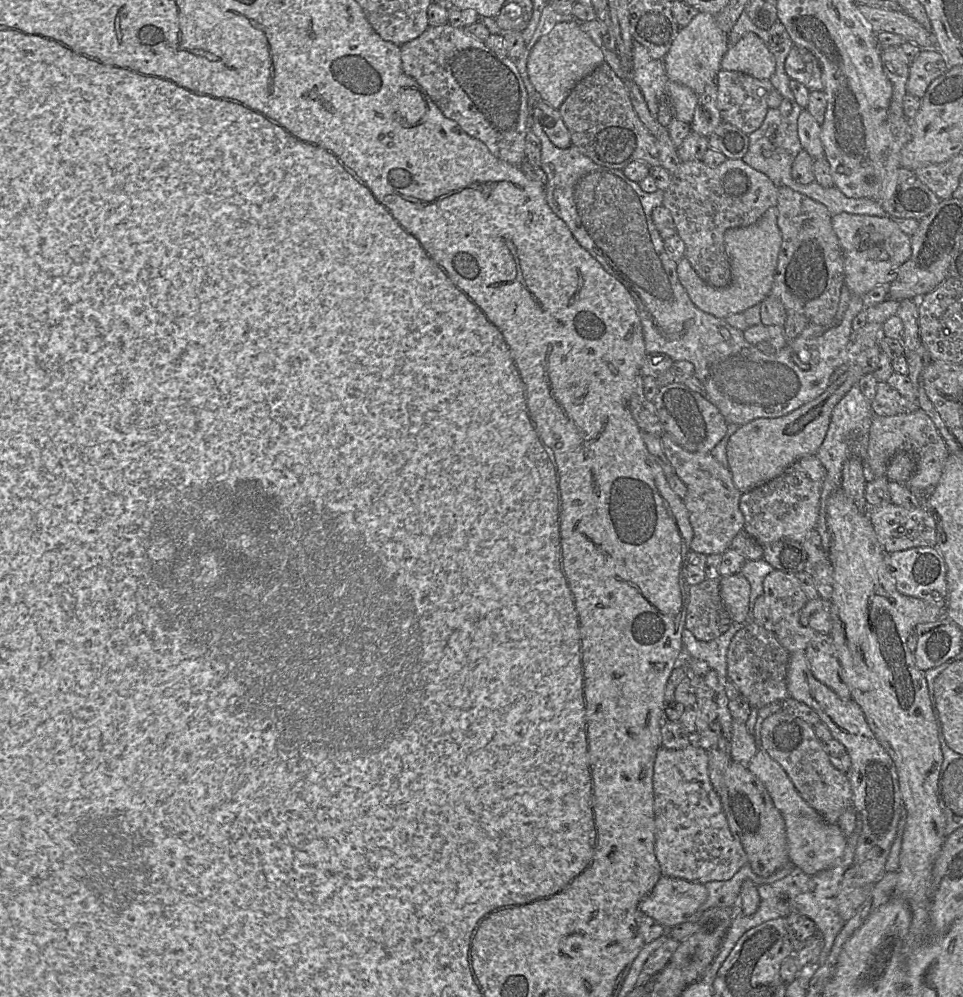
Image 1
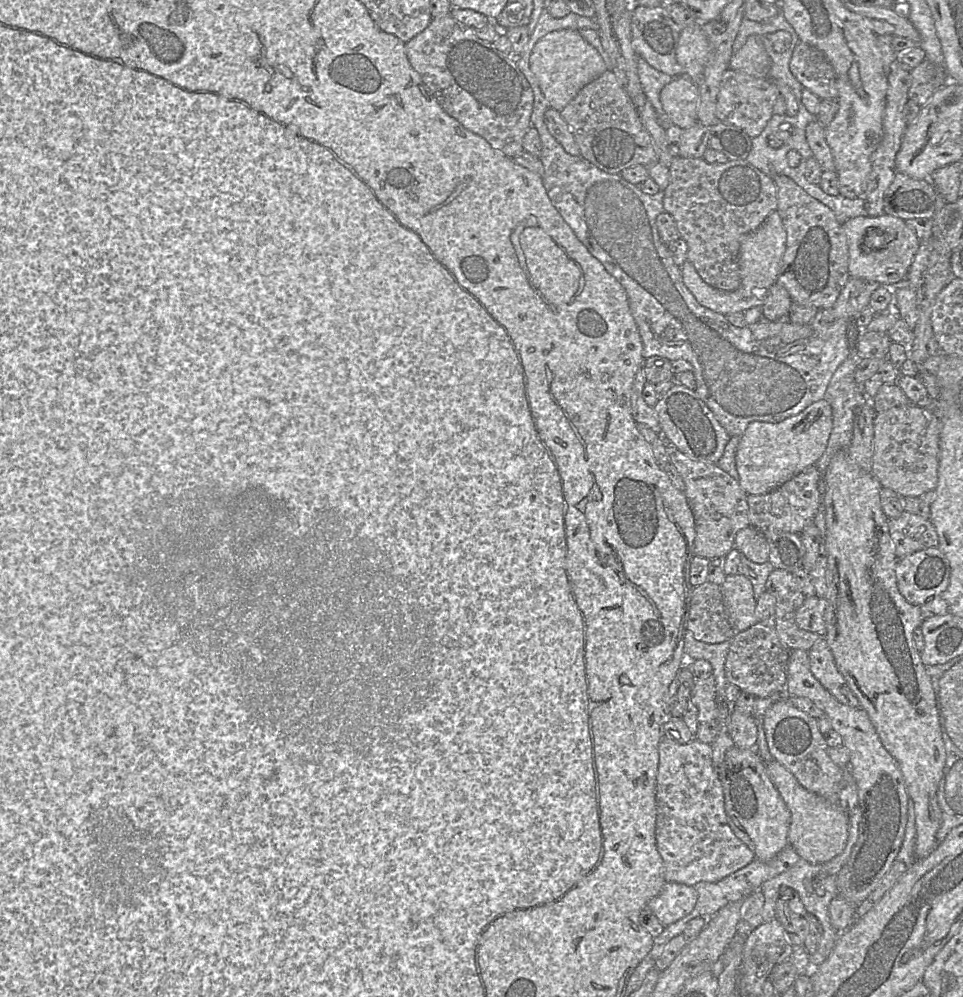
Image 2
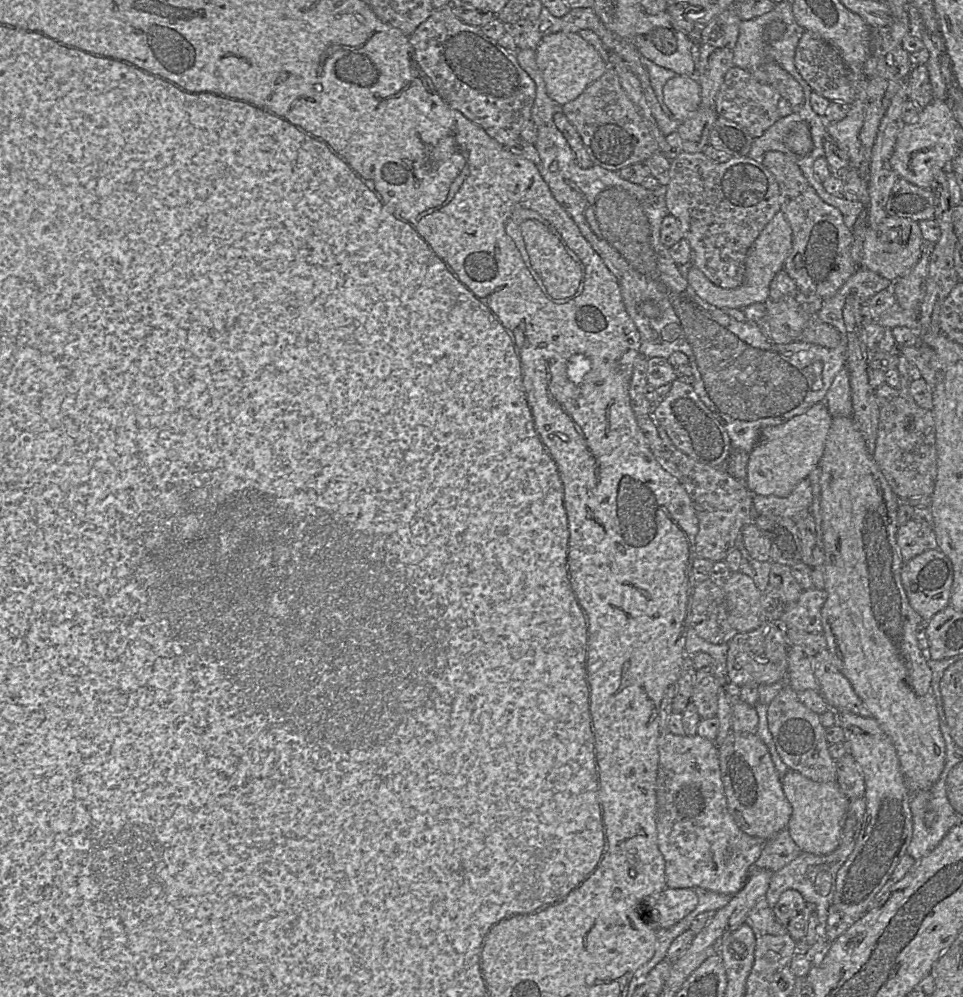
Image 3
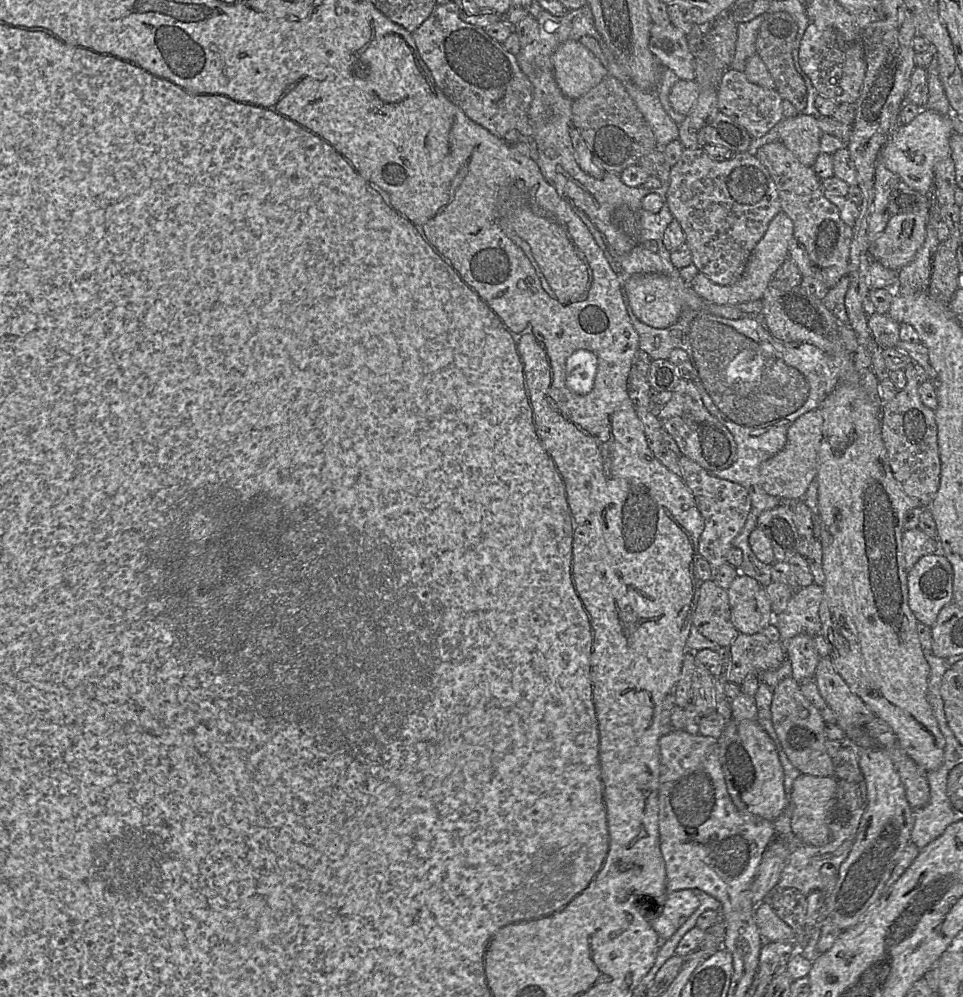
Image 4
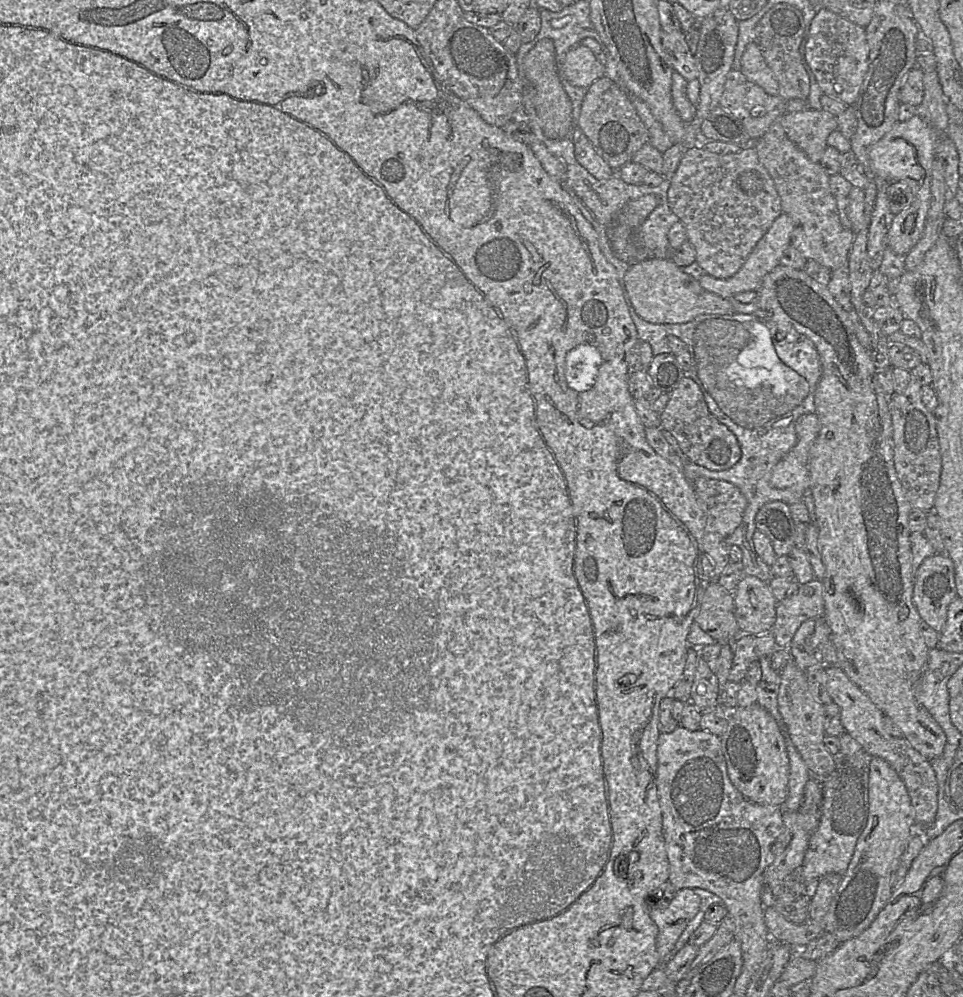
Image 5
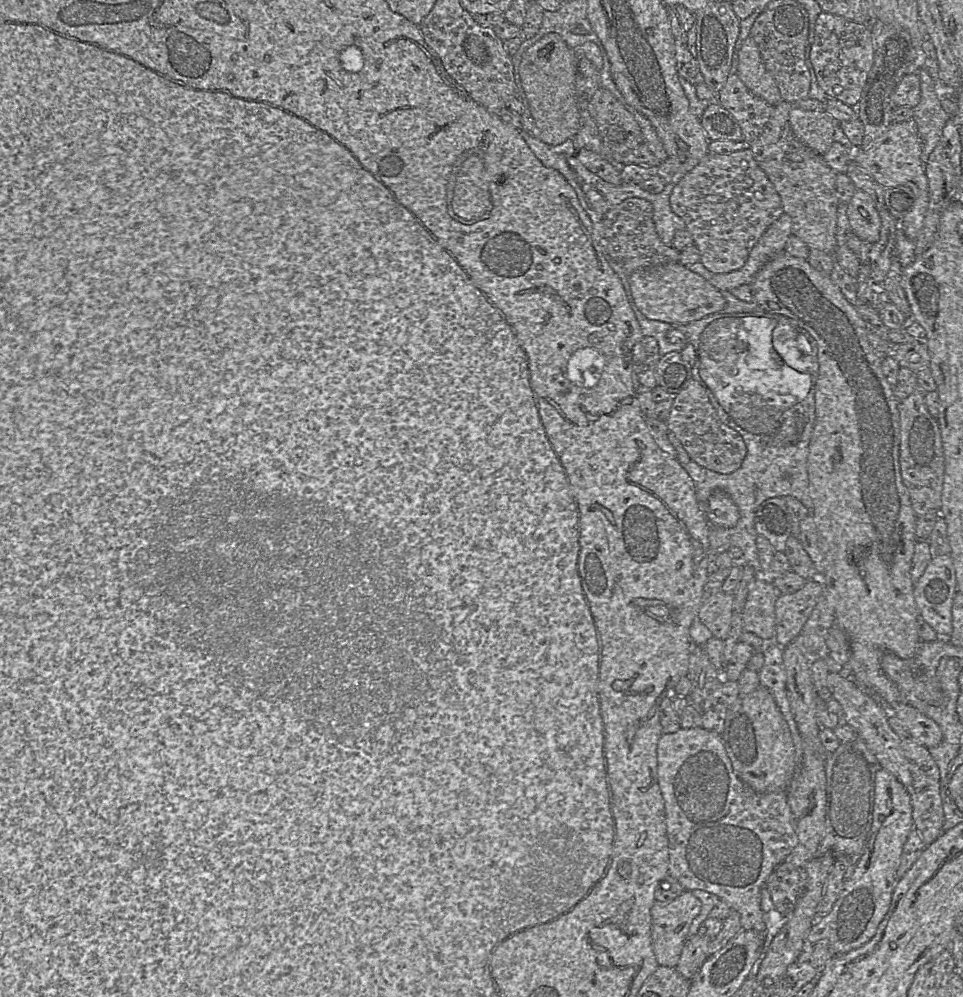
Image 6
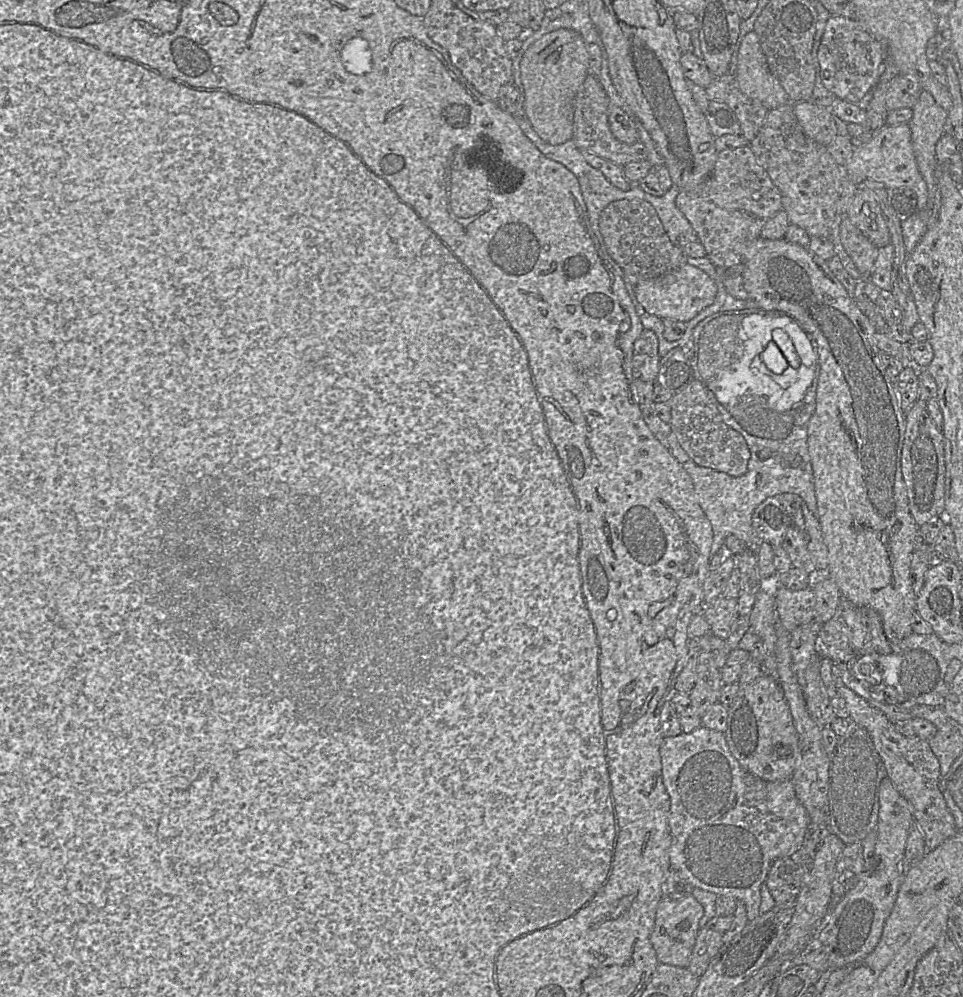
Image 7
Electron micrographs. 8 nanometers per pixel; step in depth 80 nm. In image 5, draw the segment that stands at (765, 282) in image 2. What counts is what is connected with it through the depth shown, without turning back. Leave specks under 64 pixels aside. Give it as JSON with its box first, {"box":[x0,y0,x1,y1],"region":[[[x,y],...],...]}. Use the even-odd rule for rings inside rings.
{"box":[698,212,794,299],"region":[[[782,212],[756,244],[745,263],[737,273],[726,279],[719,279],[710,276],[709,274],[704,274],[698,280],[701,287],[726,299],[730,299],[734,297],[735,294],[740,292],[757,291],[760,288],[764,277],[780,264],[780,260],[785,250],[791,244],[793,229],[794,222],[792,218]]]}

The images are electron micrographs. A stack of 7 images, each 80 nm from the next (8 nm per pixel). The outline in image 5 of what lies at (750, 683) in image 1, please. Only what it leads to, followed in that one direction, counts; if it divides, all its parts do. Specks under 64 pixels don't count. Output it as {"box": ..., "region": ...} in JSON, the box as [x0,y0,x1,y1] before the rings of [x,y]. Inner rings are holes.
{"box":[728,631,779,683],"region":[[[772,631],[758,635],[738,635],[728,681],[741,683],[752,662],[762,657],[771,657],[777,649],[779,647]]]}

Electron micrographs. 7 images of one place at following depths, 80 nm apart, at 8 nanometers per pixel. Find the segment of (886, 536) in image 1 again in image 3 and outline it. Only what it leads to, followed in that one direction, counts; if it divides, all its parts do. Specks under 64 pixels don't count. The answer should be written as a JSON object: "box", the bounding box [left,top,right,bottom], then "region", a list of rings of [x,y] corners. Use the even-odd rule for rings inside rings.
{"box":[896,519,938,564],"region":[[[914,519],[898,526],[896,542],[903,564],[927,550],[938,548],[934,530]]]}

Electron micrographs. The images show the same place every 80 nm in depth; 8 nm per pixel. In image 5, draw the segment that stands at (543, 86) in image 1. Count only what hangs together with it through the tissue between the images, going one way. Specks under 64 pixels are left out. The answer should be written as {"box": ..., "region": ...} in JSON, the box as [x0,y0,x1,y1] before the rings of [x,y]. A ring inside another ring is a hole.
{"box":[559,44,605,89],"region":[[[578,44],[566,52],[559,62],[559,74],[572,86],[587,89],[596,80],[604,77],[605,66],[602,65],[587,47]]]}

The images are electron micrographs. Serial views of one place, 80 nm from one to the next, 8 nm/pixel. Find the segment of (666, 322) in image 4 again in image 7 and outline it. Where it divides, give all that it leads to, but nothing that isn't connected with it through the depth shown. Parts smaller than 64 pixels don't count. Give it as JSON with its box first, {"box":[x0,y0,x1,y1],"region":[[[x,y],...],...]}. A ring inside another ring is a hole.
{"box":[634,263,717,322],"region":[[[685,263],[663,276],[636,284],[634,292],[647,313],[660,319],[688,322],[714,302],[717,285],[703,270]]]}

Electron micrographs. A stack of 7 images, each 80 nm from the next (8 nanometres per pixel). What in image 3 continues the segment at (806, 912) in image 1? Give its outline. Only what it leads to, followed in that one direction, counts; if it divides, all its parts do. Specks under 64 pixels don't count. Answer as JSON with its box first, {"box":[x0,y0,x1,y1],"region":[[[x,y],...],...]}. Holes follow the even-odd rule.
{"box":[765,796,866,965],"region":[[[864,796],[855,800],[850,800],[840,844],[832,853],[818,856],[801,851],[796,859],[779,871],[773,873],[770,879],[765,898],[772,909],[778,902],[781,894],[788,889],[797,890],[802,895],[807,905],[815,906],[818,916],[816,941],[811,946],[806,946],[804,940],[802,942],[797,942],[798,951],[805,951],[805,956],[812,965],[819,965],[830,949],[831,942],[827,938],[826,931],[828,909],[832,904],[834,897],[837,873],[854,849],[855,842],[862,826],[865,809],[866,801]]]}

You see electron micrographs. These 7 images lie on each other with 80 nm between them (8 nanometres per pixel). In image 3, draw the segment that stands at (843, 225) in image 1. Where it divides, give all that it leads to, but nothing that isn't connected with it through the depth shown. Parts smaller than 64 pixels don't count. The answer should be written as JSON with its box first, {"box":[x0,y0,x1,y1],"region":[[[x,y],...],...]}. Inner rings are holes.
{"box":[859,215,926,282],"region":[[[888,215],[876,226],[867,226],[859,267],[864,267],[895,282],[914,267],[926,245],[917,221]]]}

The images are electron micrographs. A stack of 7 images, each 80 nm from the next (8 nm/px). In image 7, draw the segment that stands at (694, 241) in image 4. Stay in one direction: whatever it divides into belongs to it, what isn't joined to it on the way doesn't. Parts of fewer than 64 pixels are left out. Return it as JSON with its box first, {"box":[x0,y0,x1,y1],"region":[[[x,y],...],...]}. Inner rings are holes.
{"box":[675,145,782,269],"region":[[[750,145],[719,152],[710,176],[694,190],[680,190],[675,203],[690,222],[697,240],[704,246],[706,257],[718,269],[740,265],[743,247],[759,238],[767,221],[782,209],[780,191],[757,162]]]}

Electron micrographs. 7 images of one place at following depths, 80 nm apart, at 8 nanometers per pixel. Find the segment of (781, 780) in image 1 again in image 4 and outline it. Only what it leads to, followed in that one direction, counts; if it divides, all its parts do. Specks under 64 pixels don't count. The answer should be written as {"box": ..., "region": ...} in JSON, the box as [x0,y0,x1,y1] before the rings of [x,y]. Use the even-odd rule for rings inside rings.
{"box":[789,774,837,846],"region":[[[800,774],[789,793],[791,801],[791,830],[798,841],[810,846],[823,846],[830,838],[829,822],[836,802],[837,779]]]}

